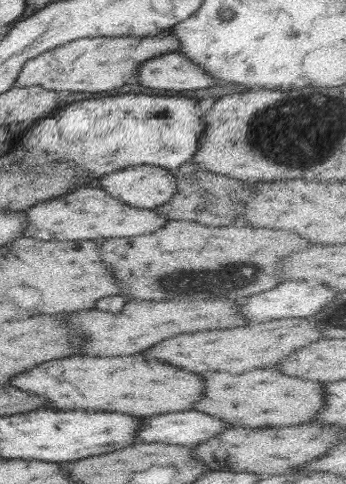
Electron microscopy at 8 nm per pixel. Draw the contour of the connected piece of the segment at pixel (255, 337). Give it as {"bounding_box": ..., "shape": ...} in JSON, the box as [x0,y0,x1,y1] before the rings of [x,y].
{"bounding_box":[144,319,324,373],"shape":[[[278,319],[270,323],[260,323],[254,327],[248,325],[226,329],[184,332],[146,349],[144,355],[158,357],[170,365],[188,369],[188,371],[230,371],[242,373],[254,367],[276,365],[282,361],[282,355],[306,347],[314,341],[324,339],[324,335],[308,319]]]}

